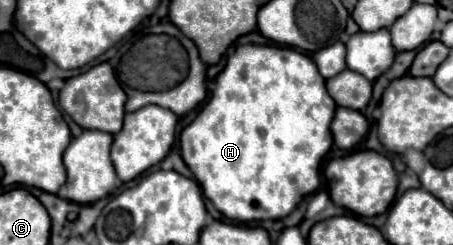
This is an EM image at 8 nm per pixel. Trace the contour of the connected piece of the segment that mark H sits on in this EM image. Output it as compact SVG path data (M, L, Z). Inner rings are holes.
M243 44L237 46L235 54L227 60L225 70L217 76L215 80L215 90L209 98L209 102L203 106L203 110L197 114L197 118L185 128L185 132L181 132L181 156L183 156L183 138L185 138L185 164L189 166L189 170L193 172L193 176L197 178L197 182L201 184L203 194L207 194L207 198L213 202L213 206L229 220L237 220L237 222L251 222L251 220L279 220L289 216L295 206L307 196L313 194L319 184L321 184L321 162L325 158L325 154L329 152L331 144L333 144L333 136L329 132L329 124L333 120L333 112L335 112L337 104L333 102L333 98L325 92L325 80L323 76L317 72L317 66L313 64L312 58L302 52L297 52L293 48L285 48L285 46L257 46L257 44Z

